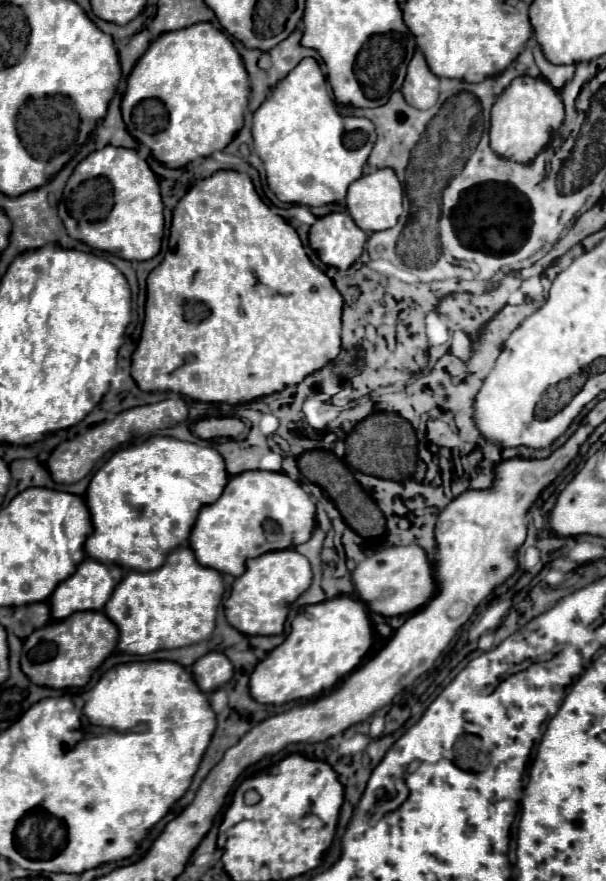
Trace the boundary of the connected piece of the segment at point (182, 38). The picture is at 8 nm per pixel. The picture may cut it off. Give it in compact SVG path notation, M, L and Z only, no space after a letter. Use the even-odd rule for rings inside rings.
M201 22L177 32L165 32L165 36L159 36L153 40L153 44L149 44L145 56L141 56L127 78L121 110L123 122L133 138L151 148L151 154L161 164L169 168L181 168L199 156L209 156L215 150L223 150L233 140L243 126L247 96L249 76L233 42L211 22Z

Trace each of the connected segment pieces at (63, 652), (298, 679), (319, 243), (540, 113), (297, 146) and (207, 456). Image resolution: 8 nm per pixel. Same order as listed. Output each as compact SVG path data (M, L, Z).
M75 612L65 620L51 620L47 626L35 630L23 644L21 650L21 670L33 680L33 684L47 688L75 688L85 686L93 674L101 666L101 662L115 650L117 646L117 626L103 612Z
M337 596L319 604L303 606L291 622L291 634L281 646L271 650L251 674L251 696L261 704L285 704L289 700L311 698L325 688L333 688L357 668L373 642L373 626L365 606L351 596Z
M345 212L317 218L309 232L309 246L317 250L321 262L339 270L347 270L363 254L365 242L367 234Z
M519 76L515 78L505 90L503 94L497 98L497 102L491 108L491 148L495 154L513 160L513 162L531 162L551 140L551 134L561 126L563 122L563 102L559 92L543 78L531 78L531 76Z
M305 58L253 114L253 148L265 164L267 184L281 202L323 206L343 202L349 184L363 174L363 166L377 142L375 124L367 118L343 116L335 110L325 76L315 58Z
M151 436L137 446L121 448L97 470L87 488L93 534L85 542L85 552L105 562L117 584L123 578L120 566L139 572L157 570L169 552L189 538L199 508L213 504L227 480L221 454L209 446Z

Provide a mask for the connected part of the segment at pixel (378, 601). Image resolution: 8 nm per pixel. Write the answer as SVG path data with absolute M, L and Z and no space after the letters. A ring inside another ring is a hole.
M391 546L381 552L375 552L371 558L357 564L351 576L359 598L367 602L367 606L375 614L381 614L381 616L409 614L425 606L435 592L433 570L421 546Z

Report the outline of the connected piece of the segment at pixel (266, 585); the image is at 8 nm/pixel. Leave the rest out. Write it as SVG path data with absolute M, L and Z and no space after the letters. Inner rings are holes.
M273 550L267 554L261 554L257 558L247 560L247 570L245 574L241 574L237 580L233 582L229 598L225 600L225 614L227 614L227 622L237 628L241 634L281 634L283 632L283 624L287 620L289 608L291 604L311 586L311 564L309 560L299 554L297 550Z

